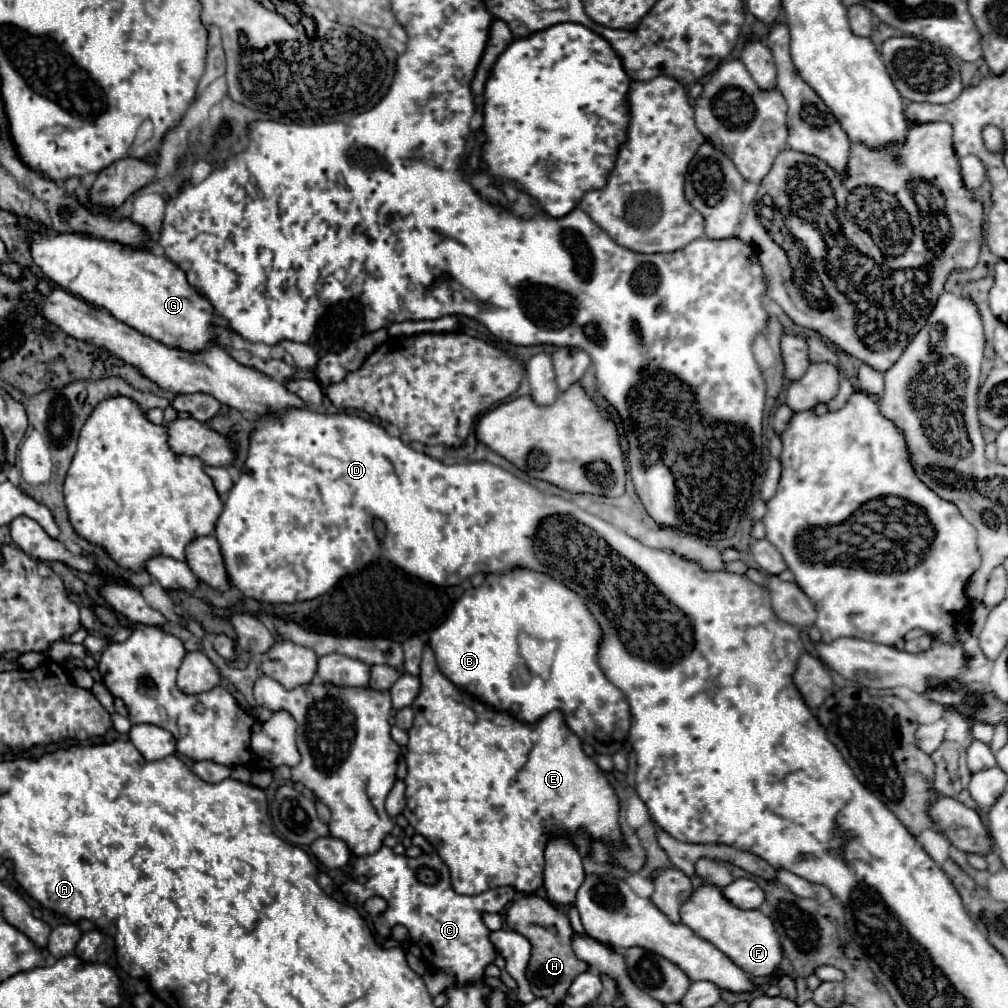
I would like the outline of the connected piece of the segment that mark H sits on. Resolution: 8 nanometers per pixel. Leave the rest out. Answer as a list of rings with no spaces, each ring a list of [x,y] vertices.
[[[521,894],[507,908],[507,924],[515,932],[523,934],[533,946],[529,968],[527,968],[527,978],[529,978],[533,994],[545,998],[551,1004],[563,1000],[573,978],[589,970],[589,964],[579,960],[573,952],[571,940],[575,932],[569,924],[567,914],[537,894]]]

